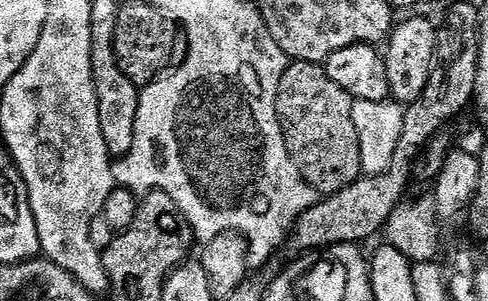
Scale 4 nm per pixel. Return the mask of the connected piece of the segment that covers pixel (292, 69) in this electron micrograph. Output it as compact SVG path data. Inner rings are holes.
M292 61L284 68L276 105L284 144L300 176L312 186L313 192L324 197L346 189L362 175L353 102L352 95L342 85L330 81L321 64Z

